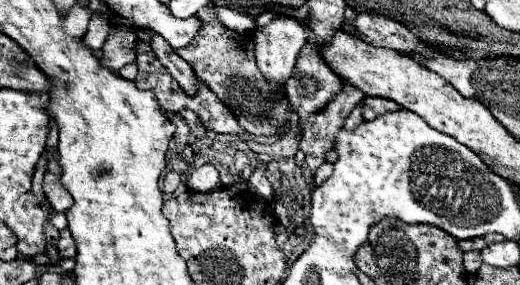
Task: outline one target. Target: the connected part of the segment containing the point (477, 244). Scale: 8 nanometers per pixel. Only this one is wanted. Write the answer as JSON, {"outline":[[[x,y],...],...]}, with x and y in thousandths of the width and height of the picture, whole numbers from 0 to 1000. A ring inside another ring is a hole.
{"outline":[[[938,821],[938,828],[923,828],[923,835],[900,835],[900,842],[885,842],[881,863],[888,884],[904,884],[904,877],[927,877],[950,849],[965,849],[969,835],[962,821]]]}

